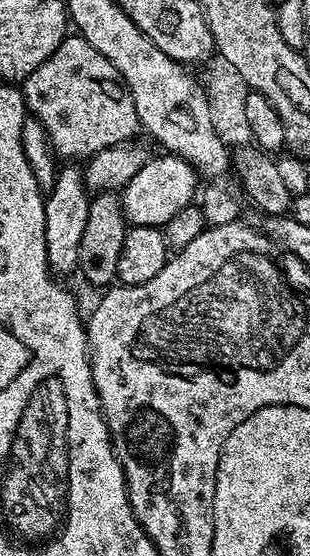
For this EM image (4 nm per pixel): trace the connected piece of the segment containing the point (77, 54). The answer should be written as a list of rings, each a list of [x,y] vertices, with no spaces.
[[[78,33],[64,36],[58,49],[24,79],[22,90],[27,114],[44,126],[49,145],[64,161],[87,160],[102,149],[135,140],[136,131],[141,130],[132,94],[115,65]]]

